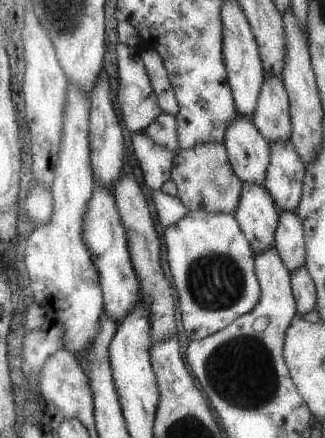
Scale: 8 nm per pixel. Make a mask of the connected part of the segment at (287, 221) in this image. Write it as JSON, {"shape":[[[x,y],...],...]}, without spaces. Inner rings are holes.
{"shape":[[[279,211],[274,230],[274,245],[288,272],[294,272],[305,264],[305,244],[300,219],[294,212]]]}

